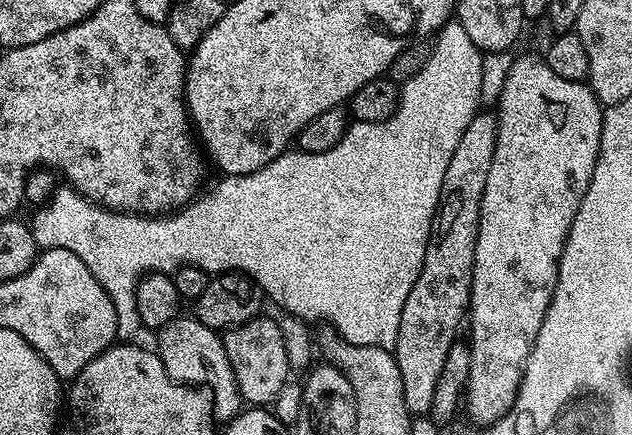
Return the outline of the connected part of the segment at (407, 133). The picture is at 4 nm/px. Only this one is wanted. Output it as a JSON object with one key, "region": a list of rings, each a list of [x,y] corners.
{"region":[[[450,21],[436,32],[435,42],[433,43],[433,52],[427,61],[427,65],[423,65],[423,69],[419,69],[419,73],[415,73],[415,77],[411,77],[406,83],[400,84],[401,100],[395,109],[395,113],[389,119],[383,120],[381,123],[359,123],[356,121],[350,122],[345,128],[345,135],[337,142],[334,147],[327,149],[323,153],[311,153],[310,151],[302,151],[300,149],[286,149],[279,157],[275,157],[275,161],[271,161],[267,165],[263,165],[259,169],[255,169],[246,175],[227,175],[224,176],[209,192],[206,190],[200,197],[194,198],[193,202],[174,210],[172,213],[164,215],[131,215],[127,211],[108,211],[106,207],[101,207],[98,203],[93,203],[89,199],[85,199],[79,195],[75,188],[68,185],[58,186],[53,195],[46,203],[40,204],[36,208],[37,211],[31,218],[31,226],[33,228],[33,236],[37,242],[38,248],[48,249],[51,247],[62,247],[63,249],[71,249],[71,253],[75,253],[75,257],[79,257],[79,261],[83,261],[83,265],[87,265],[87,269],[91,269],[91,273],[95,273],[95,281],[99,281],[99,285],[103,285],[103,289],[111,297],[111,305],[115,305],[115,325],[117,326],[117,339],[121,341],[129,341],[134,337],[133,334],[137,330],[142,330],[143,324],[139,313],[137,312],[137,285],[141,282],[142,278],[150,273],[172,273],[181,267],[198,267],[210,273],[240,273],[248,275],[262,292],[273,303],[278,303],[282,308],[280,309],[284,314],[294,315],[306,321],[314,321],[318,319],[318,324],[325,325],[330,322],[329,315],[373,315],[373,335],[371,335],[371,342],[376,347],[387,347],[390,349],[396,348],[397,338],[399,337],[399,317],[403,313],[403,305],[407,301],[407,293],[411,293],[411,289],[415,285],[415,281],[419,277],[419,273],[423,269],[423,261],[425,260],[425,250],[429,244],[429,237],[433,233],[433,224],[437,218],[437,209],[441,205],[441,190],[443,189],[443,177],[447,177],[447,165],[451,165],[451,156],[455,154],[455,145],[459,145],[459,137],[463,137],[463,133],[467,130],[467,125],[471,125],[471,121],[477,116],[479,108],[482,106],[481,101],[481,86],[483,85],[483,65],[481,64],[481,56],[483,52],[475,45],[475,41],[471,41],[471,37],[467,34],[467,29],[463,29],[463,25],[459,21]]]}

